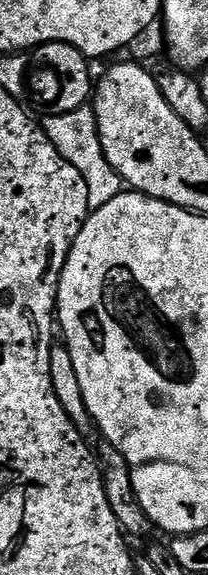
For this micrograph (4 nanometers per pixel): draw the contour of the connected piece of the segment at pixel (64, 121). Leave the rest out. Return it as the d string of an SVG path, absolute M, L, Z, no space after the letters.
M85 106L69 112L53 111L51 115L42 120L44 133L50 138L50 142L54 142L58 154L62 154L62 158L66 158L66 162L70 162L70 166L74 166L74 170L78 170L82 178L86 178L89 209L95 210L106 206L110 198L122 191L122 181L102 150L95 111Z

